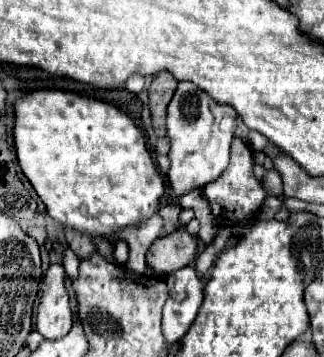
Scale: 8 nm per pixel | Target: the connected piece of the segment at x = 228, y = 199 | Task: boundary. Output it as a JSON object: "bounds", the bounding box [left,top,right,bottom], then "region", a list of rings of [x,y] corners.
{"bounds":[204,137,266,225],"region":[[[234,137],[232,141],[232,155],[230,155],[230,165],[228,169],[214,181],[204,187],[204,195],[212,207],[212,215],[218,225],[234,225],[242,221],[244,217],[252,217],[258,213],[266,193],[260,185],[260,181],[254,177],[254,159],[252,159],[252,149],[246,141],[240,137]]]}

